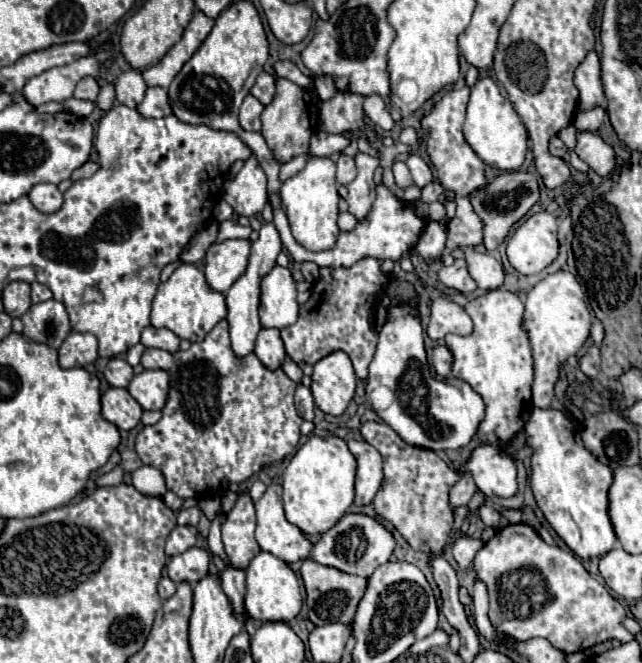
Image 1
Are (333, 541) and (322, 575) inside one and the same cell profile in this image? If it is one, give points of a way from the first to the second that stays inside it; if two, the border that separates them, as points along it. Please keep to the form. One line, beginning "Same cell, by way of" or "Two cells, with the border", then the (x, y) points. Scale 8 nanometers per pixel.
Two cells, with the border (311, 558), (315, 562), (318, 562), (323, 566), (330, 566), (331, 568), (340, 570), (342, 573), (362, 576), (363, 578), (368, 579)

